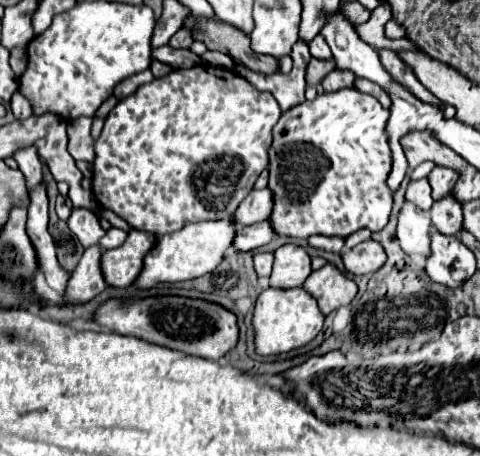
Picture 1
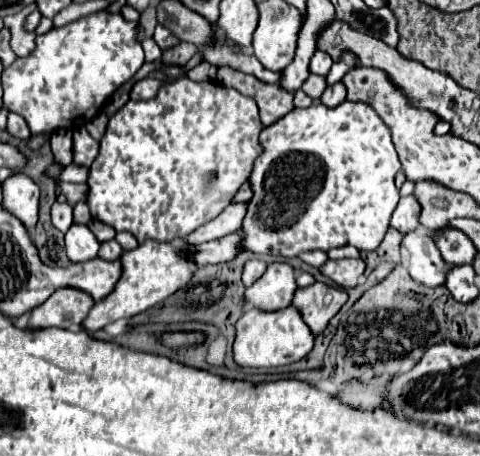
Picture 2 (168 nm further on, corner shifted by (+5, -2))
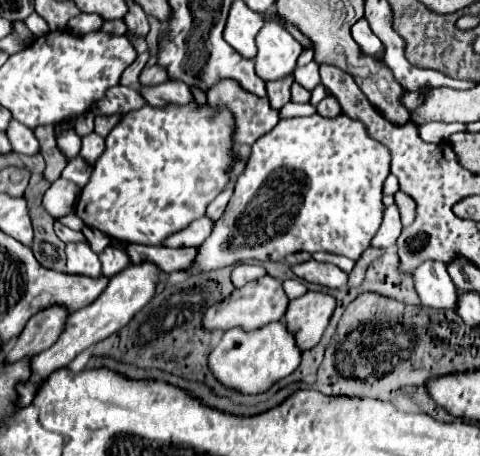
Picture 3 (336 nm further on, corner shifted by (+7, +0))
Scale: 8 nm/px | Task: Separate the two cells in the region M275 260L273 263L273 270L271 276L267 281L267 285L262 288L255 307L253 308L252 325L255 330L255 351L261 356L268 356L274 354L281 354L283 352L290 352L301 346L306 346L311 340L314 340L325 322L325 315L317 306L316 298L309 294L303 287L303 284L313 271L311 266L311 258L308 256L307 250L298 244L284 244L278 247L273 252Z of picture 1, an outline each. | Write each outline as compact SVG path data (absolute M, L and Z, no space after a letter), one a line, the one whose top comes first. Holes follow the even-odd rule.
M287 243L278 247L273 254L275 260L267 285L282 289L303 286L313 271L307 250L298 244Z
M266 285L261 291L255 301L252 320L257 354L268 356L290 352L306 346L322 331L325 315L317 306L316 298L303 286L282 289Z

